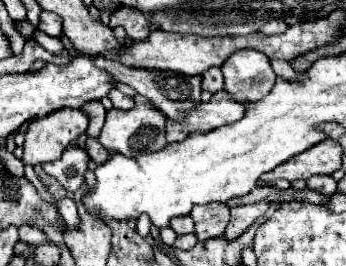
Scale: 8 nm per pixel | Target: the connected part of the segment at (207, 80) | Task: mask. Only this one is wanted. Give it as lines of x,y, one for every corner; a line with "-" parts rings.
208,68
208,72
202,74
202,90
216,94
222,88
224,88
224,78
222,78
220,68

